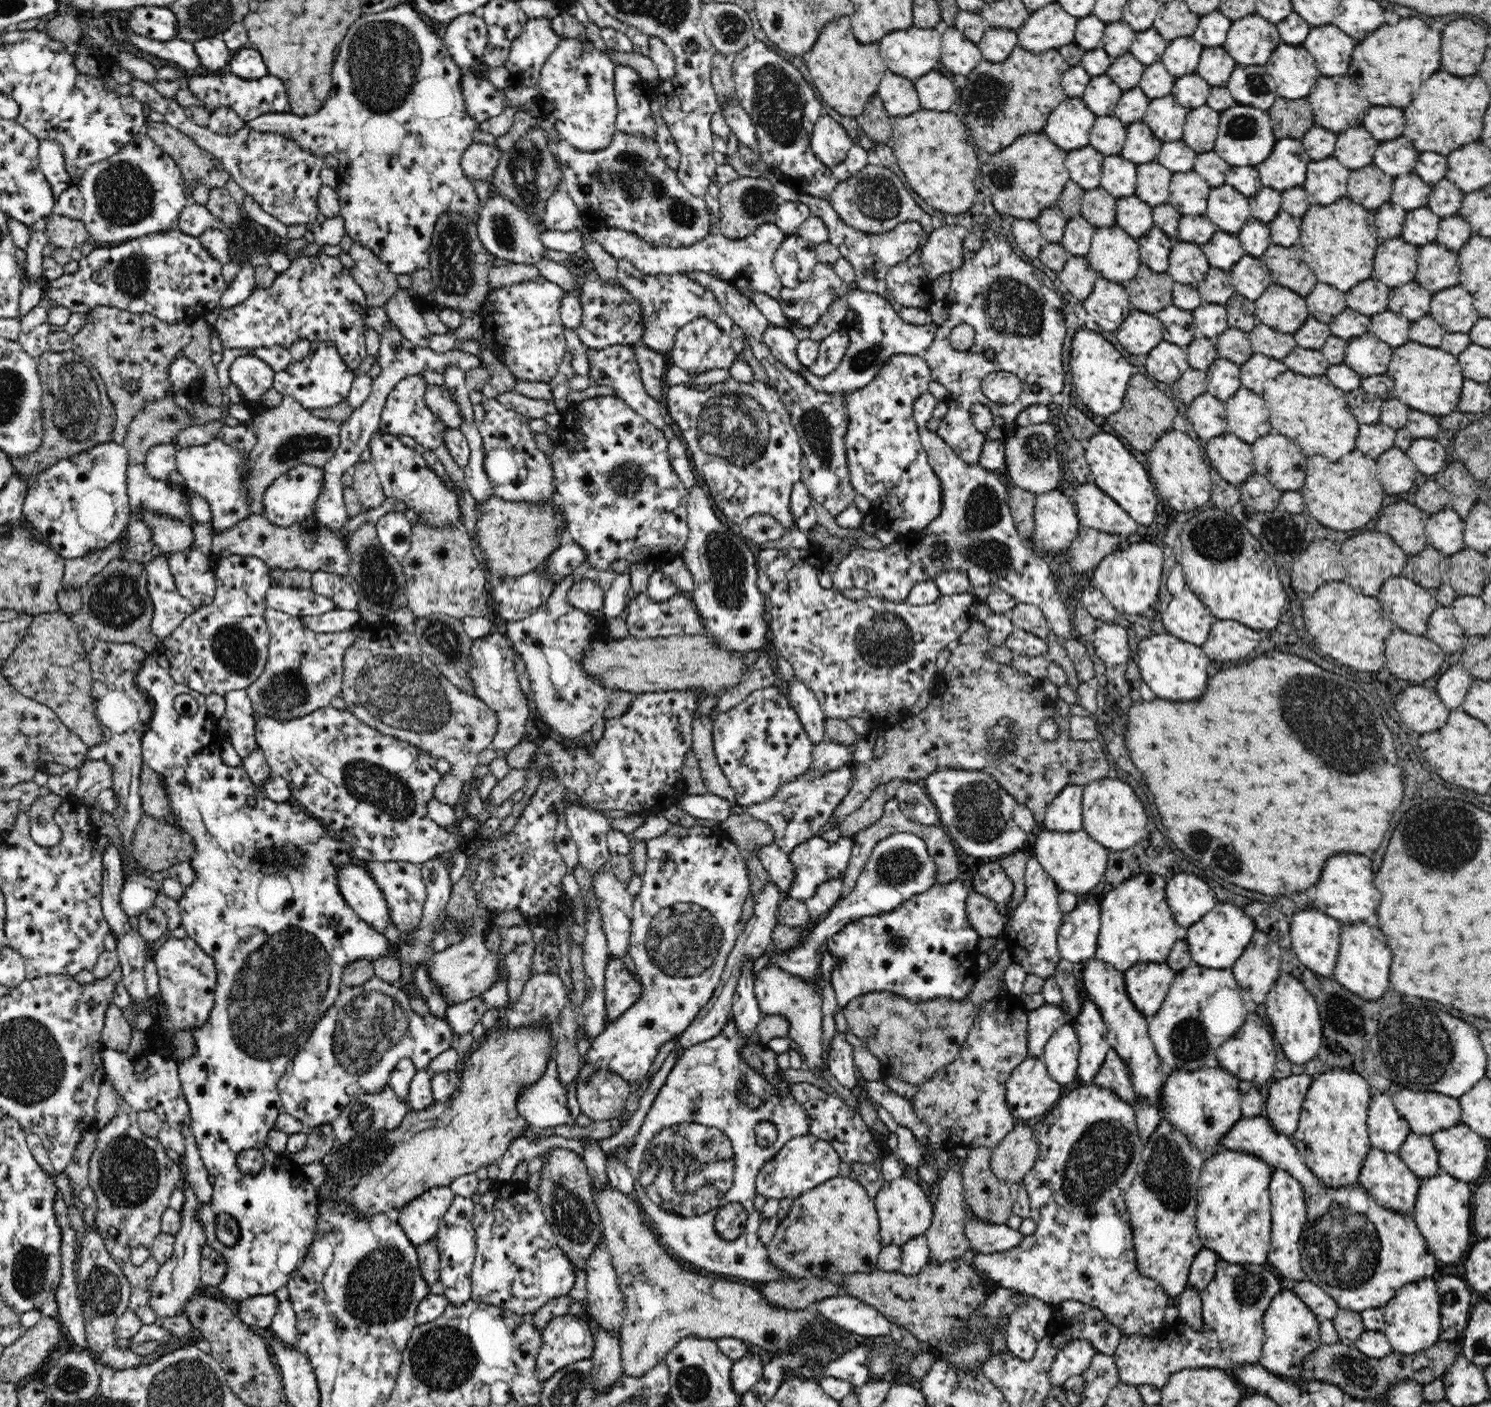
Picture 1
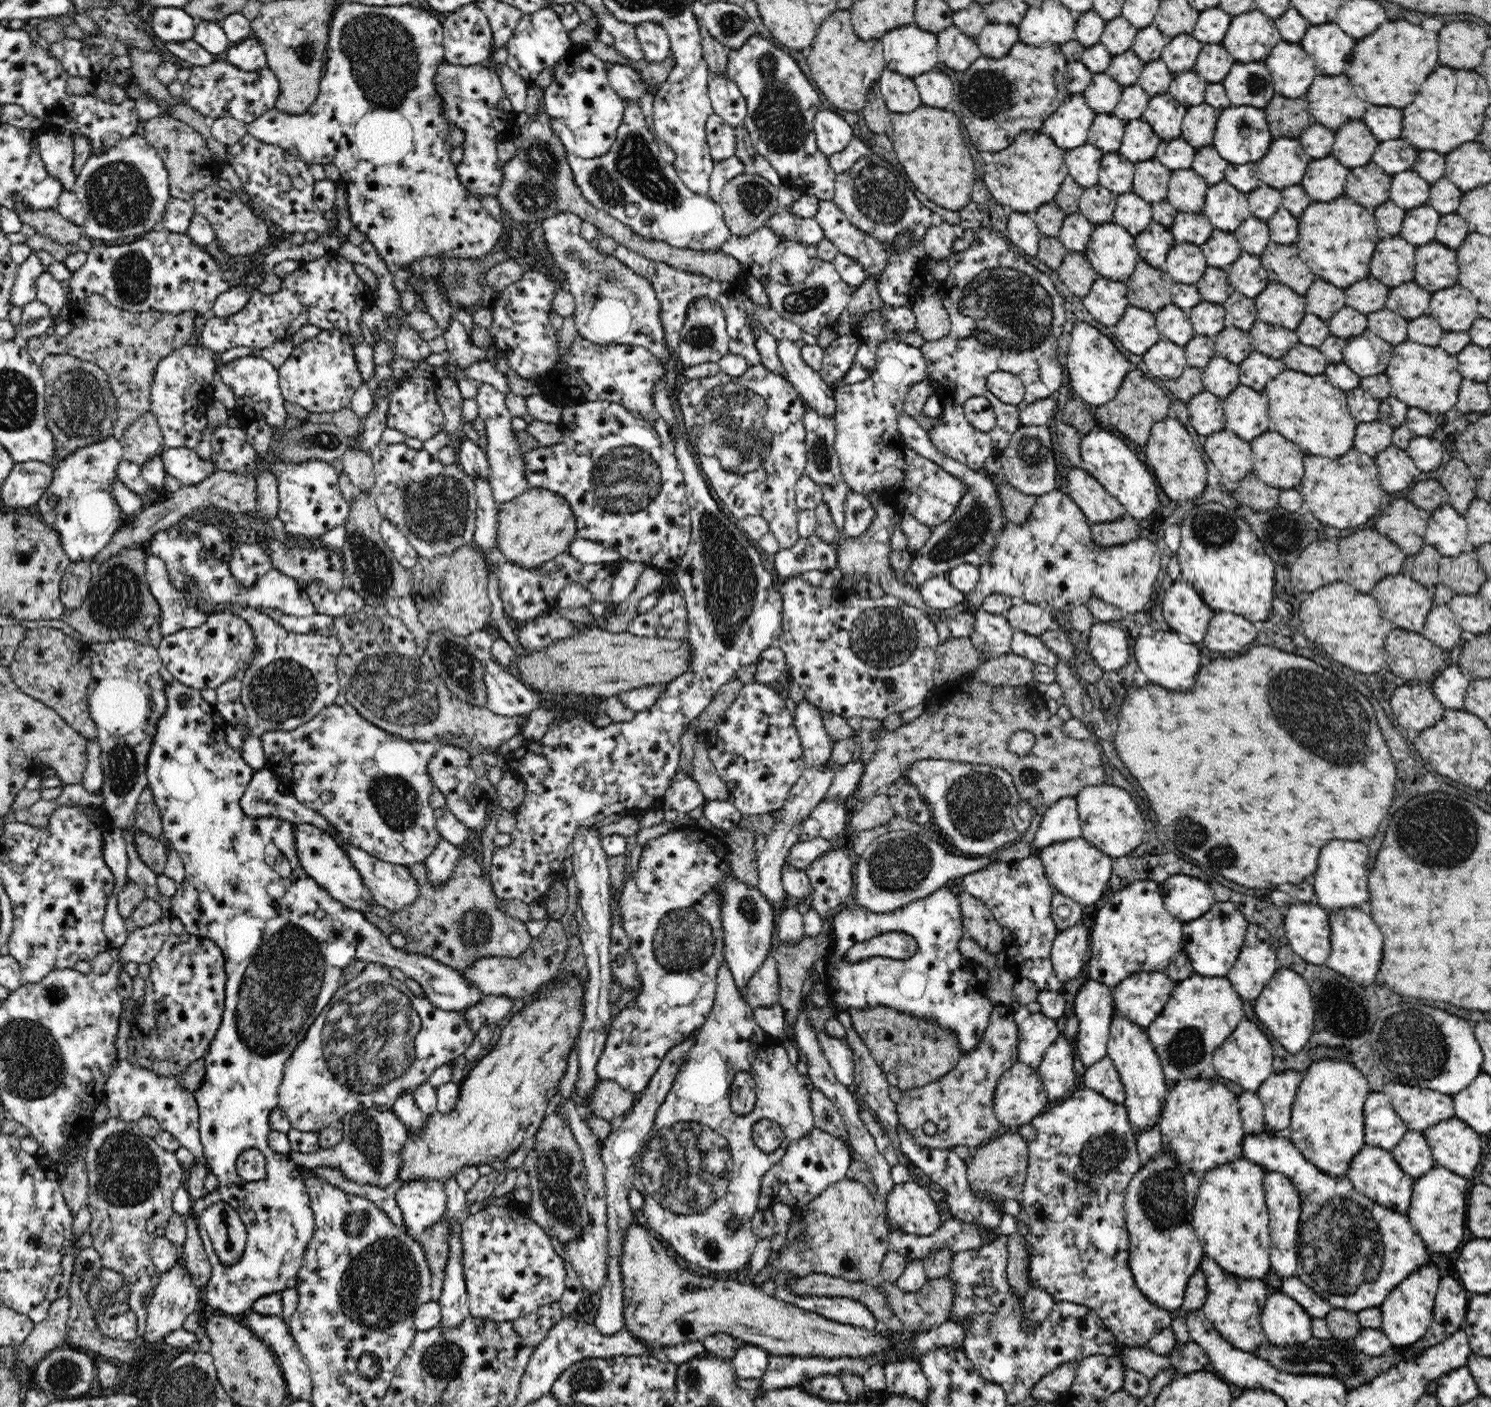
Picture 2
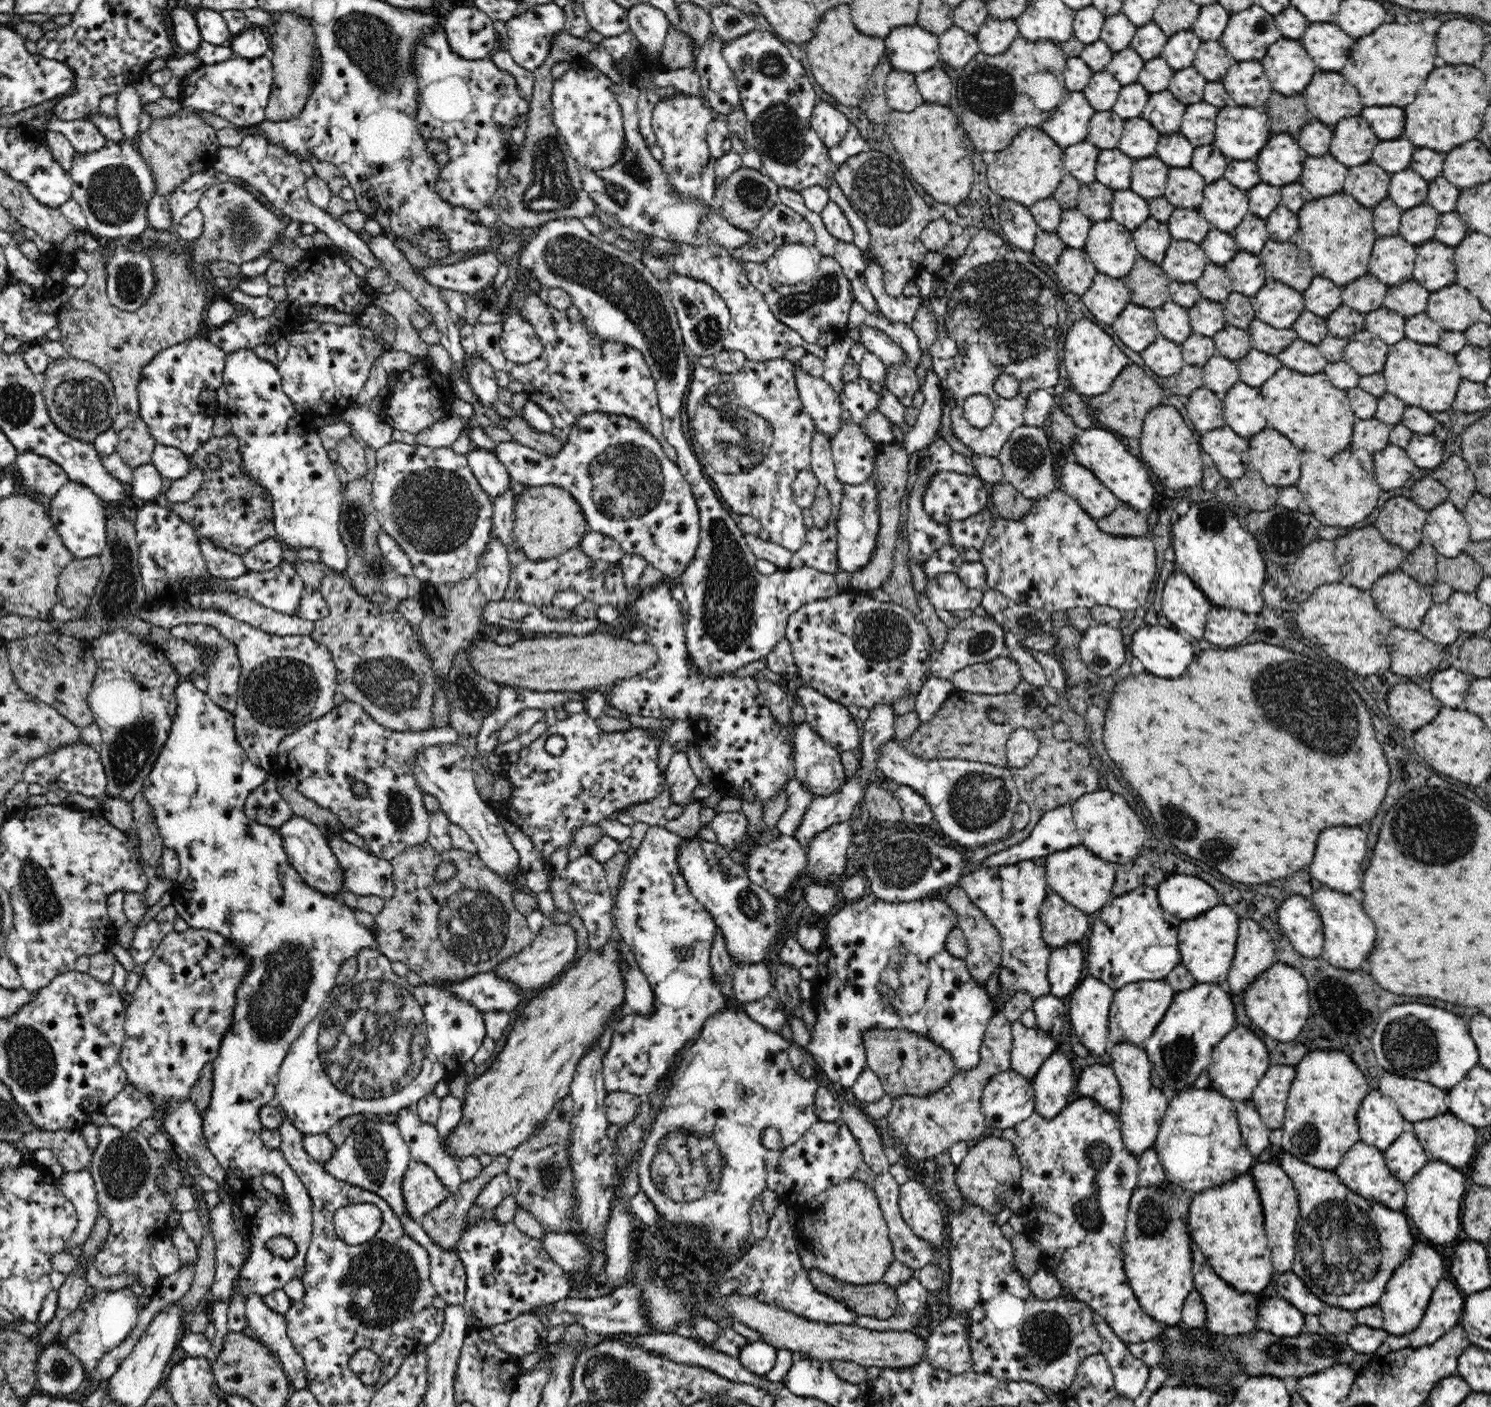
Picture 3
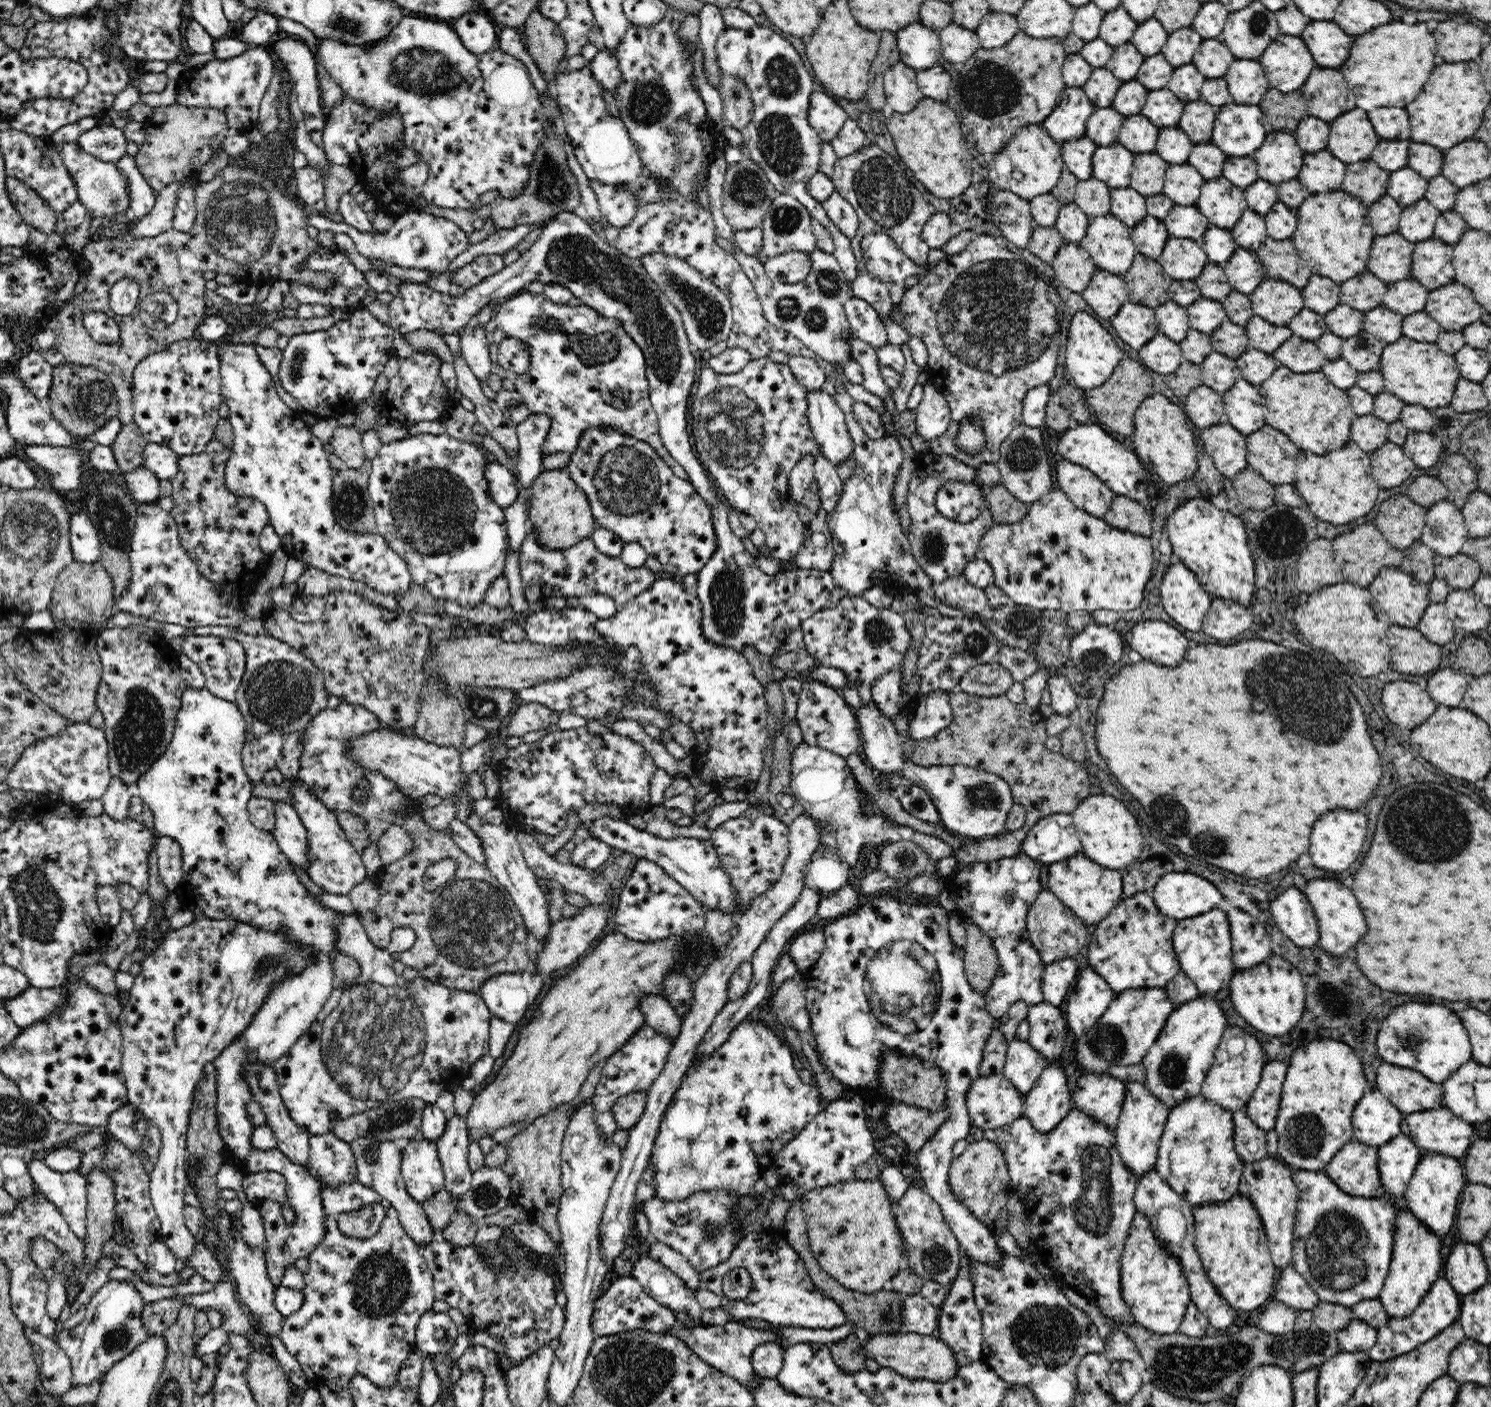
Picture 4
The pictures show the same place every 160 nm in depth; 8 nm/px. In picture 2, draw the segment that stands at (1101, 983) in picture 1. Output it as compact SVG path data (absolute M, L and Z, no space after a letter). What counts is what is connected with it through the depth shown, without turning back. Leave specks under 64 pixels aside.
M1112 1004L1112 1022L1109 1029L1107 1055L1113 1060L1124 1083L1126 1098L1123 1104L1128 1111L1130 1124L1137 1134L1158 1122L1169 1091L1169 1086L1166 1085L1167 1078L1148 1033L1140 1024L1128 1020L1118 1012L1115 1004Z

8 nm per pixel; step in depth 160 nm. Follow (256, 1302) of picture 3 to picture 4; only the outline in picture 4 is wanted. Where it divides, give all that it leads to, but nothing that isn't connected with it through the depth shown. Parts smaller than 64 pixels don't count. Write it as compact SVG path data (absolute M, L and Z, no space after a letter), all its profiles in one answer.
M240 1227L234 1232L234 1238L230 1242L227 1254L229 1254L229 1268L234 1278L235 1292L238 1297L238 1302L241 1302L254 1317L258 1331L268 1338L279 1337L282 1330L285 1317L275 1308L275 1292L276 1287L270 1284L270 1279L266 1275L266 1265L264 1265L264 1255L262 1251L248 1250L246 1244L240 1236Z

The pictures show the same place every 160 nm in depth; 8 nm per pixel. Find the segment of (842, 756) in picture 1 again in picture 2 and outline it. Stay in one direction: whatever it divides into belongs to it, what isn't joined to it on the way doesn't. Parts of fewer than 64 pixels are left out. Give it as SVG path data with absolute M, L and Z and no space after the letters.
M832 760L816 767L806 765L802 776L794 783L794 786L790 789L789 795L782 805L781 815L779 816L780 822L775 824L774 830L770 832L770 836L760 845L761 851L759 851L757 855L759 878L756 888L760 891L760 895L762 895L764 899L768 899L768 903L772 905L772 909L777 912L783 908L784 894L787 893L781 881L782 864L784 864L790 849L796 844L796 841L799 840L802 824L806 816L808 816L808 814L816 808L816 804L826 796L832 784L834 773L838 772L841 768L842 765L834 763Z

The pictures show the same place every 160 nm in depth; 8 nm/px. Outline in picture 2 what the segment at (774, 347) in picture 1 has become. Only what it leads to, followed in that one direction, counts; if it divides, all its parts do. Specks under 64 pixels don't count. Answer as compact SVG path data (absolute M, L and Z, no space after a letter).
M778 340L777 356L782 362L786 379L805 404L822 416L835 412L834 391L822 380L819 372L810 368L801 356L801 348L792 340Z

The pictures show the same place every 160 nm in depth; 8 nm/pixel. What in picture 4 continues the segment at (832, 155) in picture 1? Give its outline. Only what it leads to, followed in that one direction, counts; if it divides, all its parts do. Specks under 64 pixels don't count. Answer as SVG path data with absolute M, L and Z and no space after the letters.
M814 91L809 106L809 123L823 142L830 143L848 120L847 112L827 92Z

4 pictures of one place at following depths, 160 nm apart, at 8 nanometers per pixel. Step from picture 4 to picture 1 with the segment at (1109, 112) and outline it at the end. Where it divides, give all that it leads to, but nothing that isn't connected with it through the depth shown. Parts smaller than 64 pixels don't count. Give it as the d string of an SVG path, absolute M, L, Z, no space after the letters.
M1099 116L1089 134L1089 145L1104 156L1120 154L1127 137L1127 125L1118 117Z

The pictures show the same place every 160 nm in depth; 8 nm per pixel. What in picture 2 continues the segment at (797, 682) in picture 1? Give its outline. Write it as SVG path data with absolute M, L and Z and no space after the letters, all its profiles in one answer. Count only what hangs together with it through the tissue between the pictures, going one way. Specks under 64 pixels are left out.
M806 698L792 705L792 710L806 765L810 767L824 765L831 760L833 748L833 739L826 733L825 714Z

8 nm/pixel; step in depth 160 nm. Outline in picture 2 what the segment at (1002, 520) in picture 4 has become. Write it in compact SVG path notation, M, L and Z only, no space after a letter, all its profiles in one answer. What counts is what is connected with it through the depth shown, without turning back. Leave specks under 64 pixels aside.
M1004 482L998 484L997 491L1000 494L1003 516L1006 520L1017 525L1024 524L1030 516L1037 497L1023 494L1017 488Z

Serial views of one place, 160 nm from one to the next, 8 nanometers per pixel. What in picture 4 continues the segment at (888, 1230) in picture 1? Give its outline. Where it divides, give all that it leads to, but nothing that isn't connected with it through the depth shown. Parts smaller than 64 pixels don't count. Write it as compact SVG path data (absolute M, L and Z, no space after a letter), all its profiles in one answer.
M910 1186L896 1208L896 1221L899 1231L908 1243L907 1265L924 1280L935 1280L946 1286L955 1280L963 1256L960 1244L952 1233L940 1206L920 1187Z

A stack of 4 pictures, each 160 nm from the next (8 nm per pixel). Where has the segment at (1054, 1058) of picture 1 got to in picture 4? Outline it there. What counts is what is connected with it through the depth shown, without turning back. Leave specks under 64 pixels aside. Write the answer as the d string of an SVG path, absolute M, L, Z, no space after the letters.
M1052 1062L1025 1094L1024 1115L1040 1132L1050 1132L1073 1106L1073 1093L1066 1073L1058 1063Z

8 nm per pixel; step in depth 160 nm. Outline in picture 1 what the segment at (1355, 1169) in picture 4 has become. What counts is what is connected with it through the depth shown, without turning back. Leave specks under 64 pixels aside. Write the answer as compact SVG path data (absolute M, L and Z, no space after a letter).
M1374 1147L1370 1149L1365 1158L1365 1164L1362 1166L1358 1181L1382 1207L1404 1214L1413 1212L1422 1182L1410 1171L1399 1153L1384 1152Z

